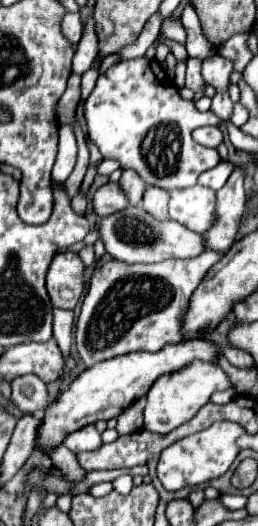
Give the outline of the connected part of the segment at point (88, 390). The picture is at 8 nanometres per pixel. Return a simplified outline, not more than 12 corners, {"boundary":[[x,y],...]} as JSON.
{"boundary":[[190,338],[86,368],[46,410],[38,446],[118,418],[164,374],[220,346]]}

